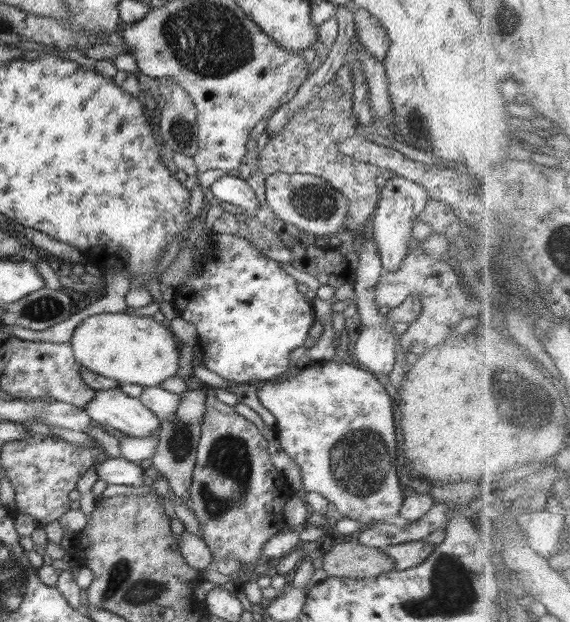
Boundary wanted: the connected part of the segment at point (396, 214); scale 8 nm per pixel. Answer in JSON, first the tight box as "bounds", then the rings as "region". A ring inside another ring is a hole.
{"bounds":[368,176,429,274],"region":[[[402,176],[390,177],[379,193],[379,200],[372,217],[368,221],[368,231],[373,235],[378,248],[384,273],[389,274],[399,268],[402,260],[414,246],[412,229],[417,225],[429,193],[418,183]]]}

